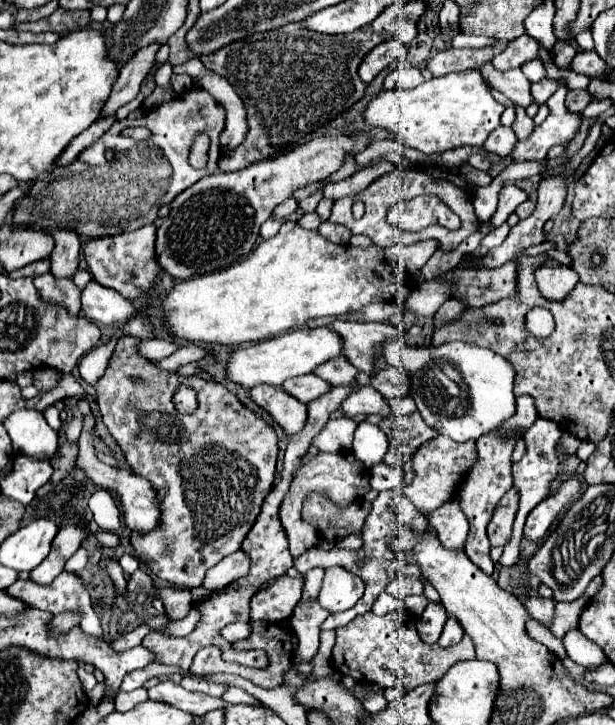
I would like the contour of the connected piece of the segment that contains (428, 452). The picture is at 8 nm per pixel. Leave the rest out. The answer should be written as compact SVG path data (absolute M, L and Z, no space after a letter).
M437 436L429 442L425 442L423 446L419 446L417 452L413 454L411 462L413 462L415 478L409 486L403 488L403 494L417 506L417 510L433 512L457 496L461 484L465 482L467 474L471 472L473 464L477 462L477 448L475 448L475 442L465 442L465 446L457 446L457 442L453 442L445 436Z

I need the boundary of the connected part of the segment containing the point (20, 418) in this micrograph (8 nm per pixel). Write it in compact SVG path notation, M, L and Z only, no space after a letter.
M17 410L9 418L3 420L3 426L7 428L7 434L13 442L13 452L33 458L33 460L53 460L59 454L59 434L49 428L43 414L37 410Z

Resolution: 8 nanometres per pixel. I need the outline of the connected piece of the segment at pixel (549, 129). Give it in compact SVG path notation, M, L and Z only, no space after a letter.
M559 88L549 100L549 116L547 120L535 128L529 140L517 142L517 150L513 150L513 158L517 162L525 160L541 160L545 158L547 150L561 144L567 146L581 130L581 114L579 112L569 112L565 106L565 88Z

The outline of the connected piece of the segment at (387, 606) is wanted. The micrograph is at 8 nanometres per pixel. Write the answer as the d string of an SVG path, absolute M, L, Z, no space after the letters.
M381 594L379 598L377 598L377 602L373 604L373 614L377 614L377 616L383 616L383 614L389 614L389 612L395 612L395 610L405 610L404 602L397 600L397 598L393 598L391 594Z

